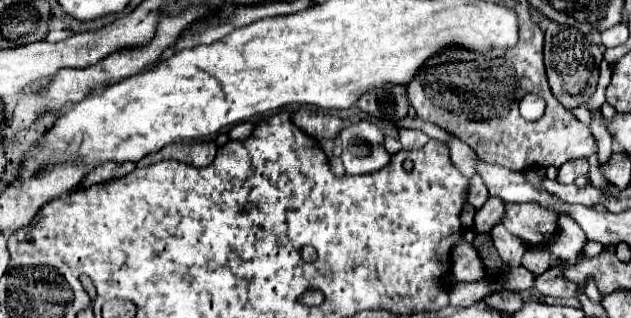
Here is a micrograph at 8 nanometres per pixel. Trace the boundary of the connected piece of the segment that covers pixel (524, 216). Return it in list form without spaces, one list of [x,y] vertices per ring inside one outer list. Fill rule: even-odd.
[[[505,203],[507,229],[527,243],[549,243],[557,229],[557,213],[547,211],[535,203]],[[551,235],[551,239],[547,239]]]

